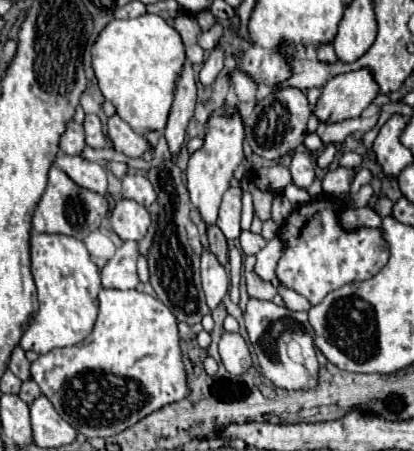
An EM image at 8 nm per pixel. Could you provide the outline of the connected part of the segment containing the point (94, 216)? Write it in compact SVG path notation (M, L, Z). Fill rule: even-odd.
M51 167L49 169L49 181L45 187L45 193L41 195L35 213L33 213L33 231L37 233L63 233L63 235L71 235L75 239L85 239L91 231L95 231L101 225L103 219L103 201L105 197L81 189L79 185L75 185L59 167Z

